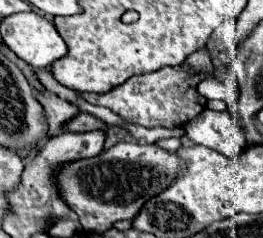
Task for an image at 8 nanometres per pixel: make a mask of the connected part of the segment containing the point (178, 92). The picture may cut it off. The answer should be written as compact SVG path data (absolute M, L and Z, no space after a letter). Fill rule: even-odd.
M184 64L176 66L176 68L166 66L166 68L160 68L160 70L150 72L150 74L132 76L132 78L128 78L128 82L112 88L106 94L82 92L82 98L88 100L90 104L110 108L124 122L130 122L130 124L138 124L144 128L156 128L156 126L164 126L164 128L178 128L180 126L182 128L184 124L192 122L200 114L200 110L206 108L206 102L208 102L196 90L196 84L200 80L204 80L206 76L196 74L194 78L188 78L182 68L184 68Z

